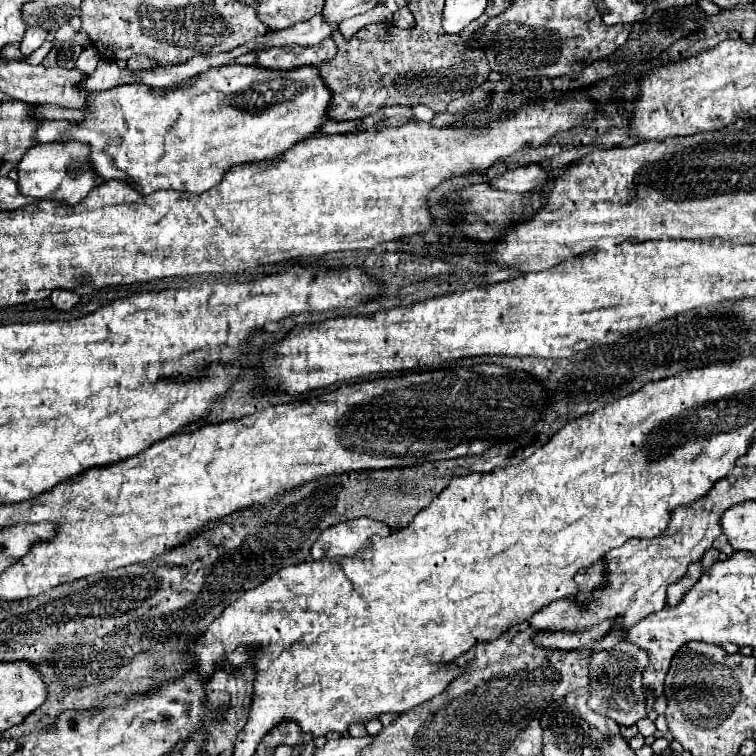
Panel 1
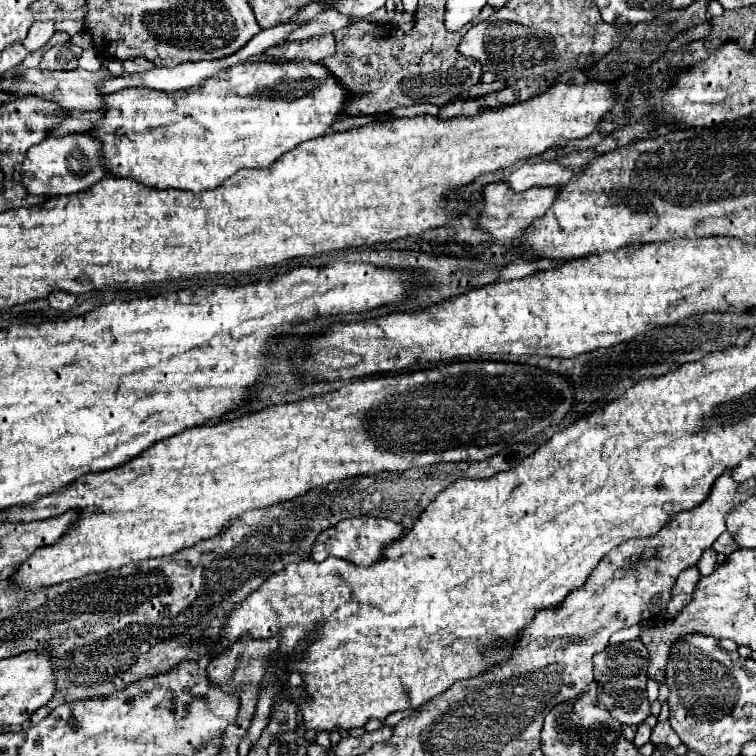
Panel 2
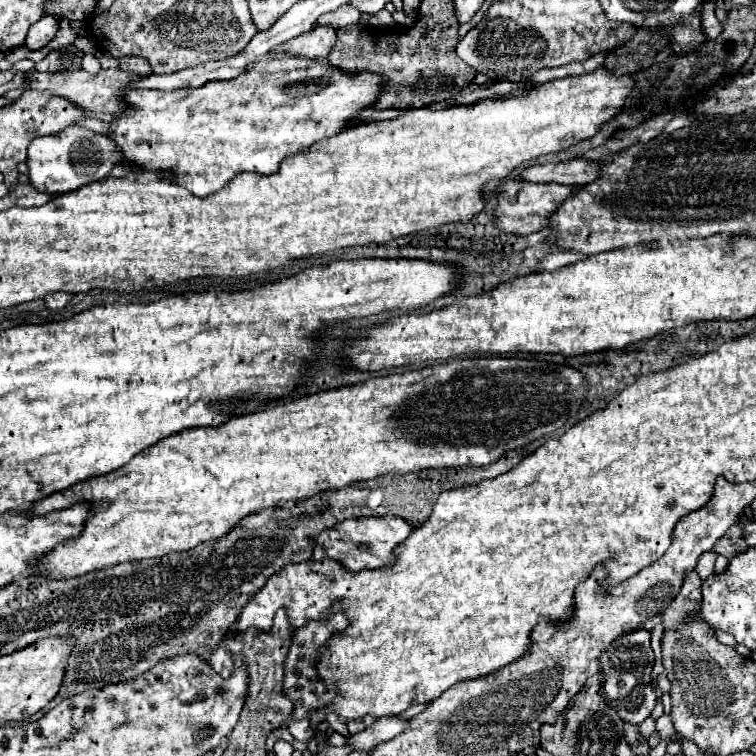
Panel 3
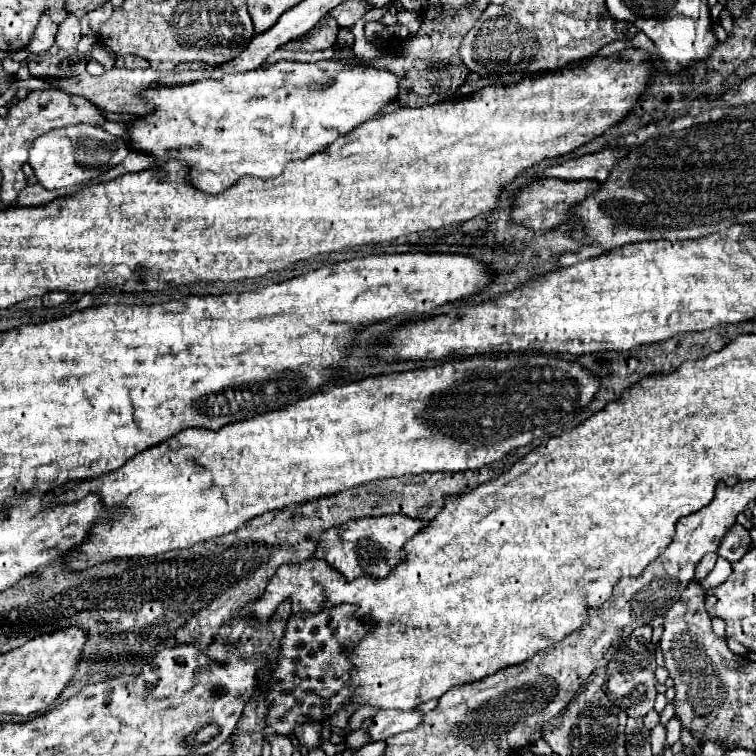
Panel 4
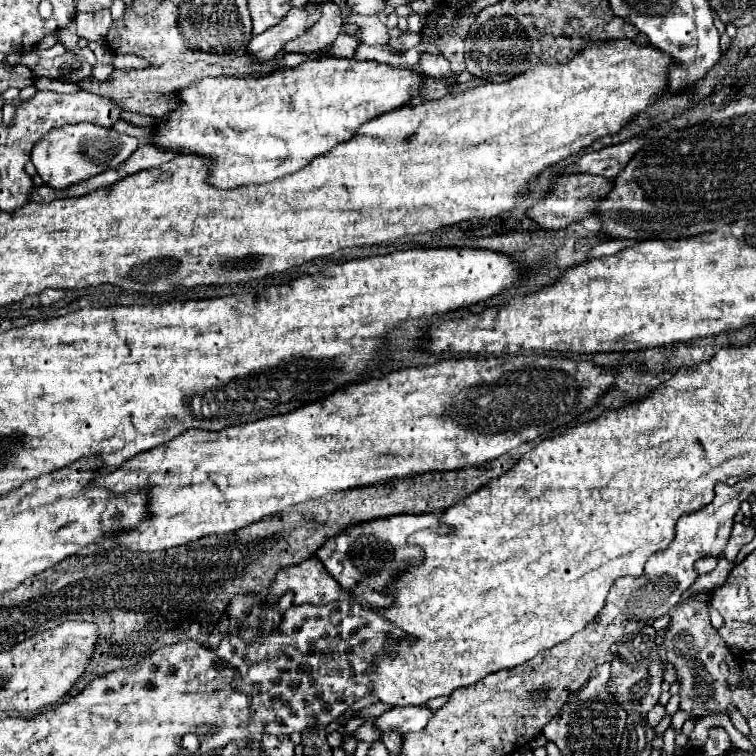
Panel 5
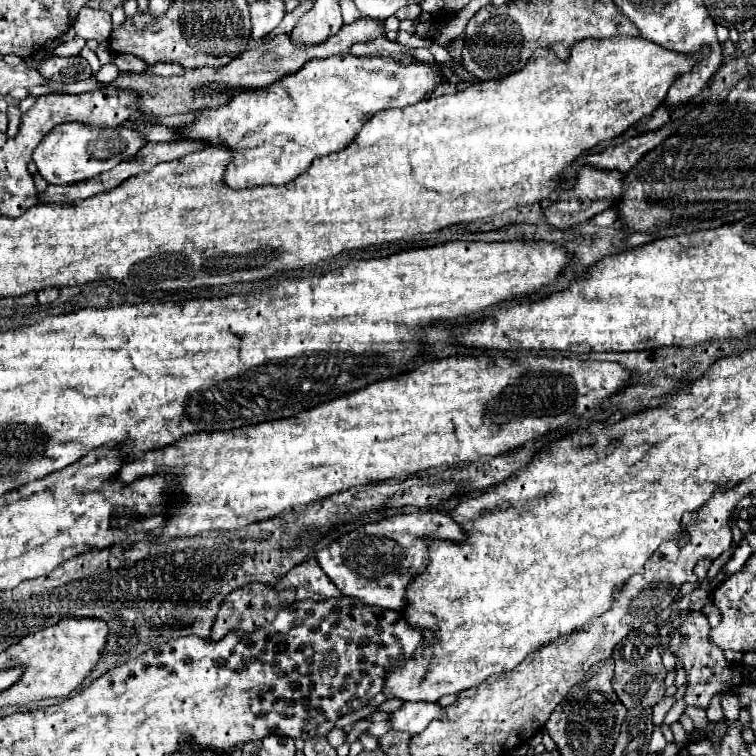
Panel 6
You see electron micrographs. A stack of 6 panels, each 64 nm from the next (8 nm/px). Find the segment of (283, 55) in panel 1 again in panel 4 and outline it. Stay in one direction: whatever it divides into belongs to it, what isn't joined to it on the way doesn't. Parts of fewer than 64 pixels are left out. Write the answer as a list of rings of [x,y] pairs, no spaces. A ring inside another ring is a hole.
[[[326,14],[306,36],[290,42],[290,44],[286,46],[286,50],[312,52],[312,50],[330,48],[330,46],[336,42],[336,38],[338,38],[338,30],[340,30],[340,26],[338,26],[338,22],[334,20],[334,16],[332,16],[332,14]]]

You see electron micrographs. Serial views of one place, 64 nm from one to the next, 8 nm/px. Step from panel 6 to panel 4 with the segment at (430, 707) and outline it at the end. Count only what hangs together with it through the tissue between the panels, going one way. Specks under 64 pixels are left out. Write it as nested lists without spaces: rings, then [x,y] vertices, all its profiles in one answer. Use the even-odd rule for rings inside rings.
[[[380,710],[374,718],[372,718],[372,726],[368,728],[370,732],[370,742],[376,740],[388,740],[390,736],[396,736],[400,732],[406,730],[414,730],[422,724],[424,714],[420,710],[406,710],[406,712],[398,712],[398,710]]]

